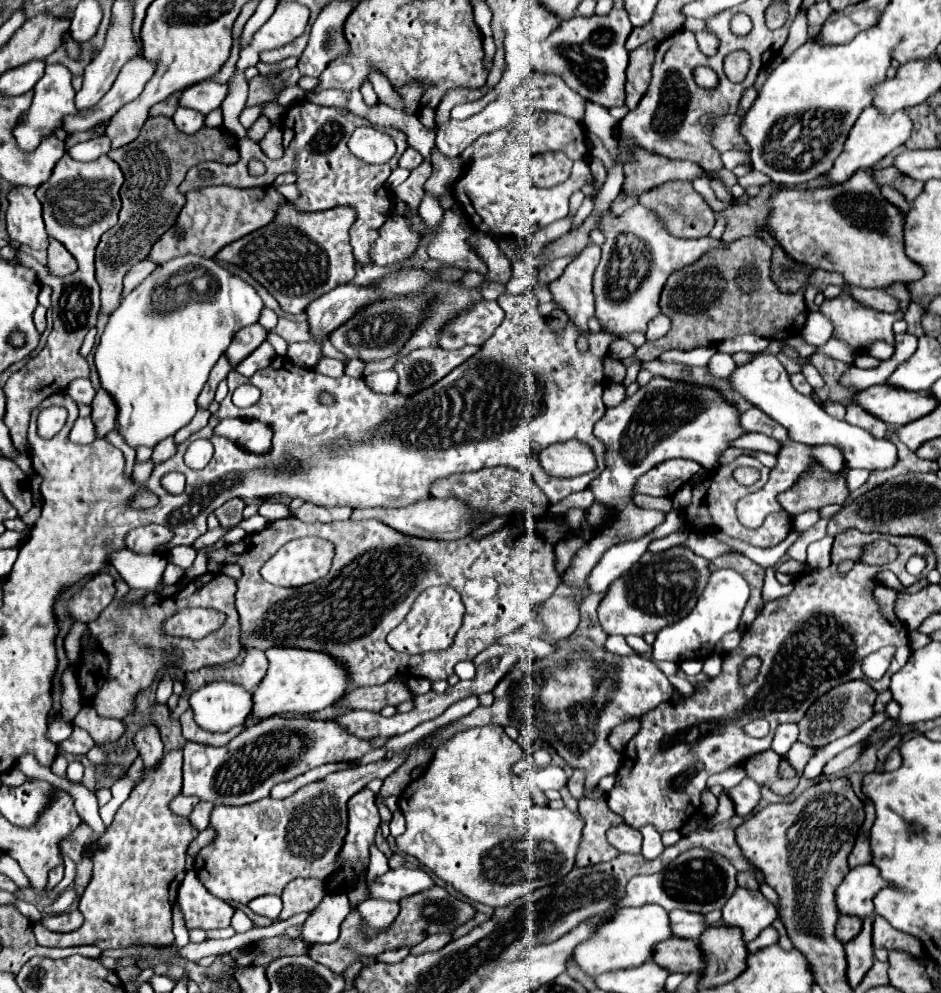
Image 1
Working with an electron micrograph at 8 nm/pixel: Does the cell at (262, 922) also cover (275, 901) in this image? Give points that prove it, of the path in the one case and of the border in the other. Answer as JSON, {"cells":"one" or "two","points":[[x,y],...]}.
{"cells":"two","points":[[248,905],[249,908],[253,910],[256,914],[266,916],[267,918],[272,918],[275,921]]}

